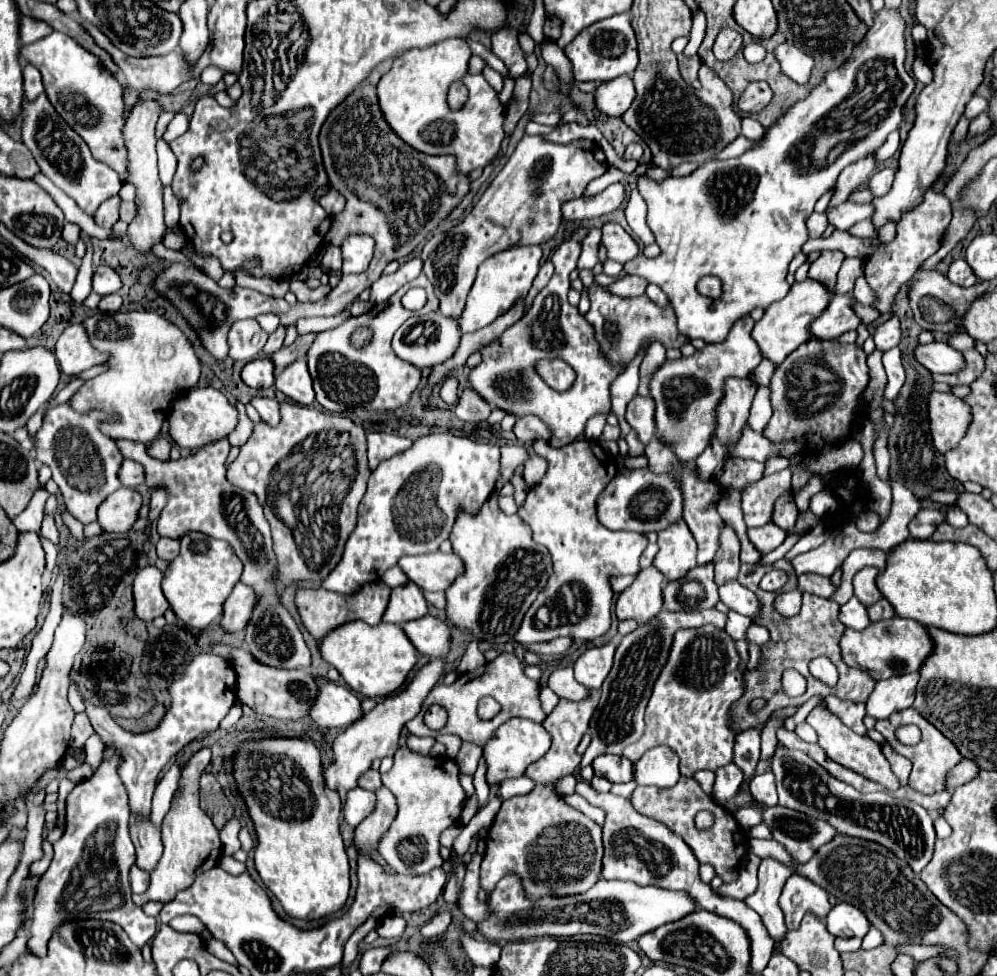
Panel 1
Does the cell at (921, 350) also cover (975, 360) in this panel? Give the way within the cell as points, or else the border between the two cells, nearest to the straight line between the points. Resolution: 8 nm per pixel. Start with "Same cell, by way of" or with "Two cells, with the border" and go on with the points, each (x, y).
Two cells, with the border (931, 374), (950, 374), (961, 371), (964, 368), (964, 358), (962, 357), (962, 352)

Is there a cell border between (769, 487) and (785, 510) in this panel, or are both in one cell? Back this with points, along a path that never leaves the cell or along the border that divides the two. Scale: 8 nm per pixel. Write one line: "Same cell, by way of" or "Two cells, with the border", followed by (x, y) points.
Two cells, with the border (772, 522), (772, 515), (776, 499), (778, 499), (780, 495), (784, 495), (788, 492), (791, 492)

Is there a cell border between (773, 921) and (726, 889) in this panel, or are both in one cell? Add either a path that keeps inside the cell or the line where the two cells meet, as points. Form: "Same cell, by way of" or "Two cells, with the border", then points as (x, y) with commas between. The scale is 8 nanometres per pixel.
Two cells, with the border (743, 900), (747, 896), (750, 896), (753, 893), (755, 893), (756, 889), (758, 889), (758, 868), (762, 859)

